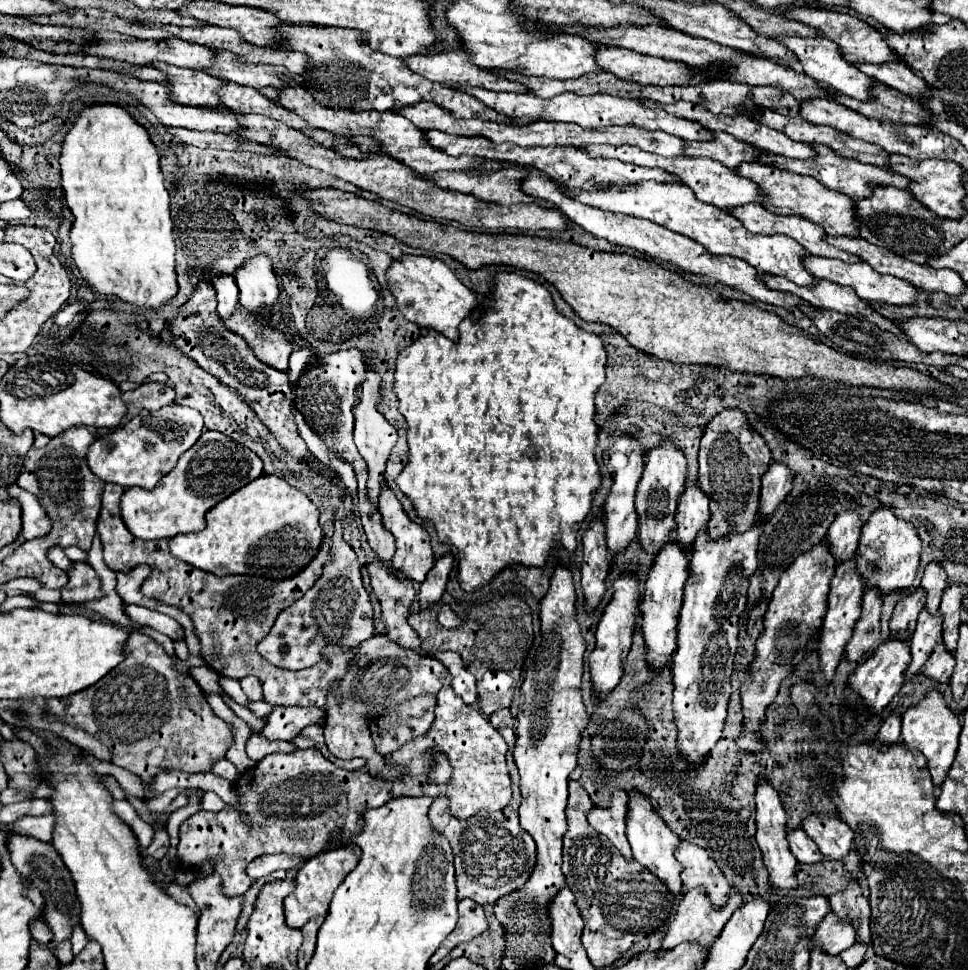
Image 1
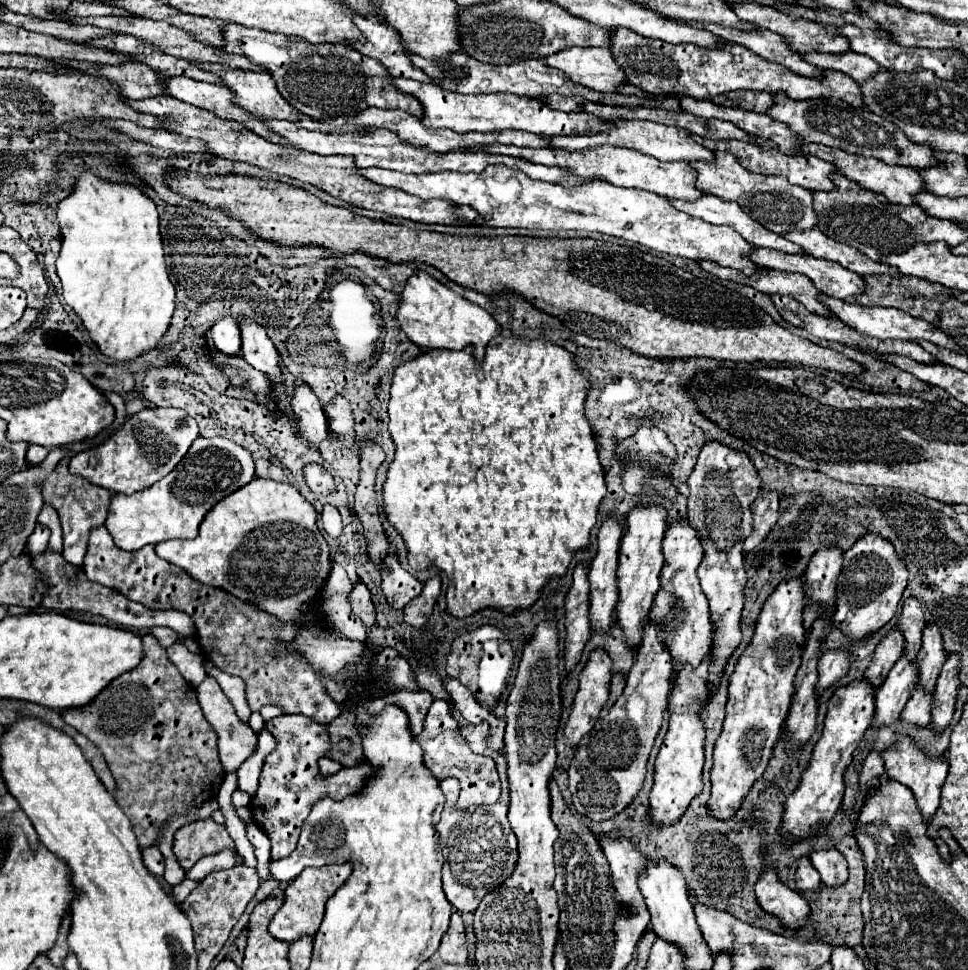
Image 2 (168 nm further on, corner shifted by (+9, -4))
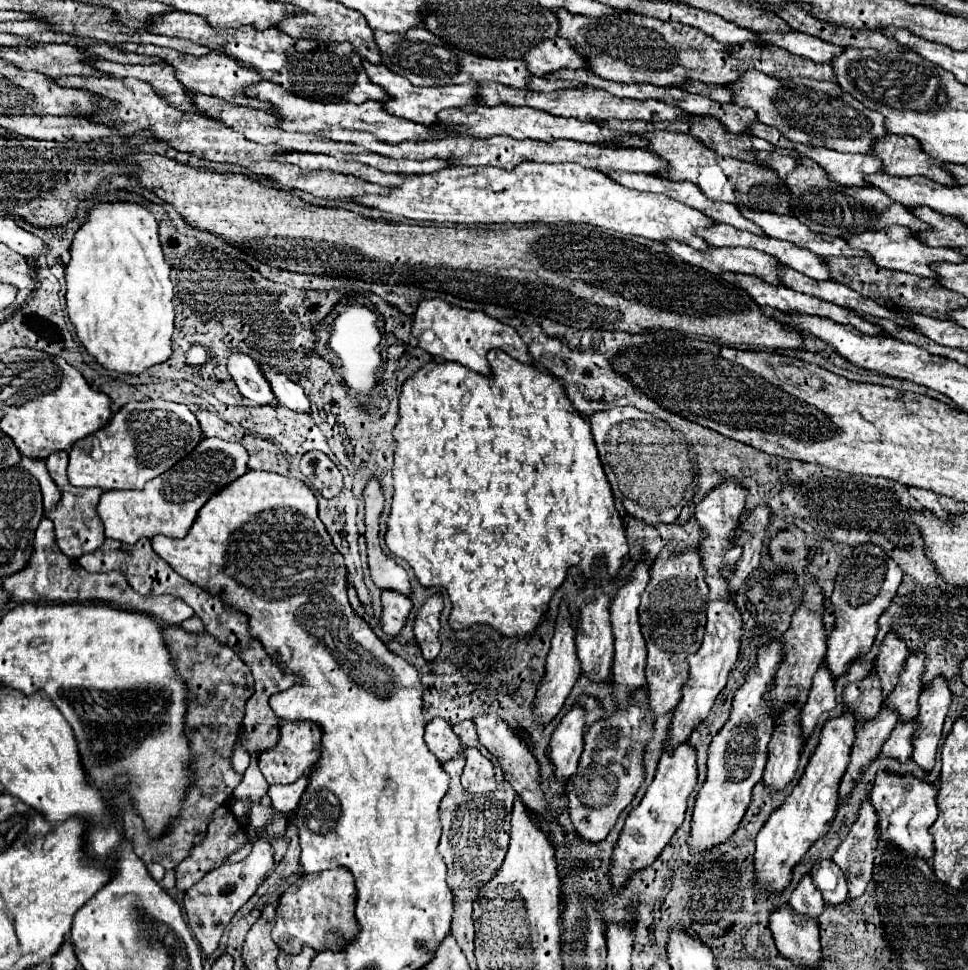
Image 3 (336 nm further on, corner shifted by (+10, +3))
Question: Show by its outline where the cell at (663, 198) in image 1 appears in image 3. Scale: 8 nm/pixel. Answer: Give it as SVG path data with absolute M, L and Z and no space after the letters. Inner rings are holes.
M293 153L281 157L287 163L301 165L301 169L331 169L337 173L351 173L371 183L391 187L389 197L363 197L357 201L365 207L375 207L393 215L401 215L415 221L437 221L437 223L587 223L603 229L613 229L627 235L639 235L651 241L675 239L691 245L697 251L709 249L709 243L697 235L697 229L713 227L713 221L697 209L689 209L665 195L641 193L627 189L621 183L605 177L605 173L595 169L583 169L575 163L525 163L517 169L497 169L485 167L465 167L455 165L429 175L405 175L405 173L381 173L359 161L339 161L329 155L315 153Z

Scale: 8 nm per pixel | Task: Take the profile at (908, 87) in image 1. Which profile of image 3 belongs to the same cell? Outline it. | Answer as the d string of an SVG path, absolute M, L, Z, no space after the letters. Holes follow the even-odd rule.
M761 33L759 35L765 43L777 45L781 49L787 49L793 55L807 57L815 63L831 63L837 55L841 55L845 49L839 45L829 45L827 41L821 41L817 37L809 37L805 33Z

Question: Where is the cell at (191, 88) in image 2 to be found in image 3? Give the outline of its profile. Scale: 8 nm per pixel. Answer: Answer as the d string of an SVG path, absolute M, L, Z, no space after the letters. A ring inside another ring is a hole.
M95 59L91 65L95 65L99 71L109 73L113 77L135 77L141 79L149 85L155 87L159 95L163 95L171 105L175 105L181 111L191 111L195 113L193 105L189 105L189 97L185 97L185 85L177 81L177 75L173 73L173 67L167 63L161 65L121 65L121 63L111 63L103 59Z

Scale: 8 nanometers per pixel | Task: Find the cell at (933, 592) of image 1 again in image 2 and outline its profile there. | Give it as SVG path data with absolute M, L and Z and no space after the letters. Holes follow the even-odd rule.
M908 598L902 606L902 614L898 618L898 630L904 636L904 650L906 654L914 656L920 648L920 638L924 630L924 620L922 620L922 606L918 600Z

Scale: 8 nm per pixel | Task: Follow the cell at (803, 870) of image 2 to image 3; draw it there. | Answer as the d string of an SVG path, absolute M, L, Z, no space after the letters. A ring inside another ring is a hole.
M807 873L797 883L797 887L795 887L789 903L799 913L805 913L805 915L811 915L811 917L819 917L819 913L823 911L823 903L825 901L821 897L821 891L817 891L817 887L813 885L811 875Z

